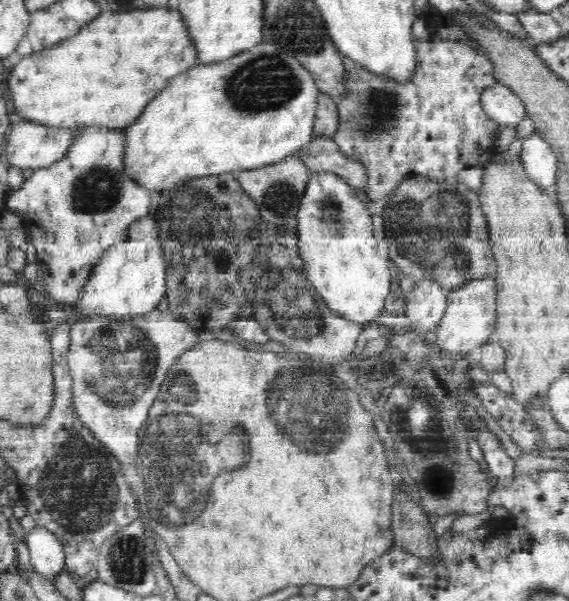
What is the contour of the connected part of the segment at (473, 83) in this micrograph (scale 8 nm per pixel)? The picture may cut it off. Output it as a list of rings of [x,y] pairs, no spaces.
[[[427,41],[418,43],[420,66],[413,83],[397,86],[384,76],[376,76],[364,68],[345,71],[346,94],[337,101],[340,126],[333,136],[342,152],[370,166],[365,192],[372,201],[390,196],[404,180],[416,175],[441,183],[467,168],[483,168],[495,153],[502,125],[482,109],[480,92],[496,81],[496,64],[486,54],[477,53],[462,44]]]

